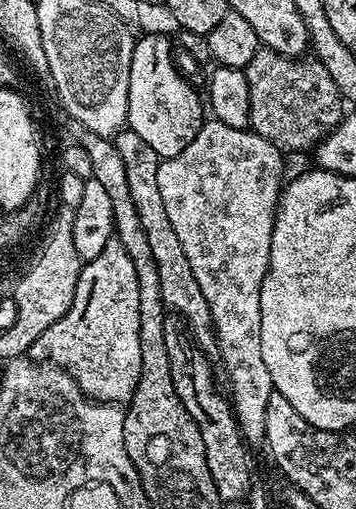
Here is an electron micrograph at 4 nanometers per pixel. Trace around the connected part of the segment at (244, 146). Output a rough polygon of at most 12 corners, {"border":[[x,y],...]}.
{"border":[[208,120],[158,189],[248,444],[274,393],[260,289],[285,155]]}

